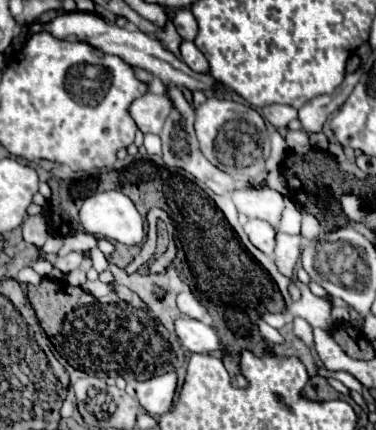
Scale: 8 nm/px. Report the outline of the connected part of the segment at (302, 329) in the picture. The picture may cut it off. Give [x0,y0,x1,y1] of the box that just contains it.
[293,318,324,366]

